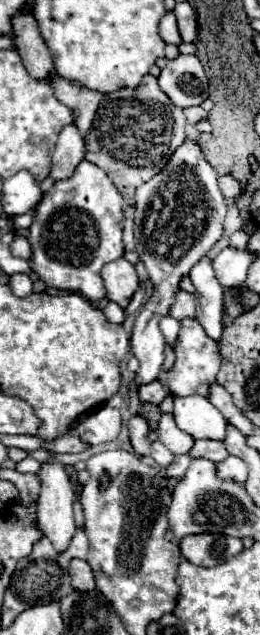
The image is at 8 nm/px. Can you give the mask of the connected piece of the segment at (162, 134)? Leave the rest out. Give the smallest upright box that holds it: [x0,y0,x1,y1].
[85,74,185,208]

